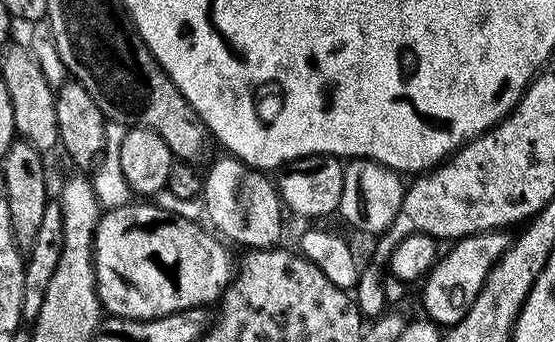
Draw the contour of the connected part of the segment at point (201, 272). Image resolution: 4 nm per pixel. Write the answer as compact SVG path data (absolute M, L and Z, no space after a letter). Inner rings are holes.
M132 202L120 208L106 209L100 215L99 225L95 227L95 289L104 313L112 312L110 315L120 320L156 320L174 312L184 312L187 308L210 305L210 300L215 302L222 297L223 289L233 279L233 260L231 264L230 254L205 229L198 228L193 221L194 219L178 216L169 210L160 208L155 202Z

